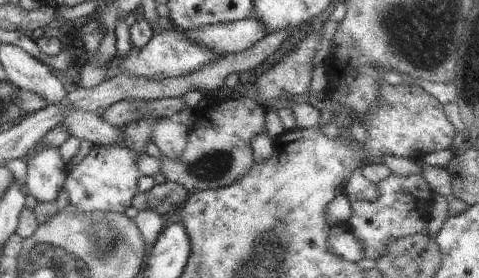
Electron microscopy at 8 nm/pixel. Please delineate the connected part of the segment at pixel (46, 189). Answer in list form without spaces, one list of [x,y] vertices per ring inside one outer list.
[[[37,146],[24,159],[26,161],[27,194],[38,202],[55,200],[64,187],[67,165],[55,146]]]

